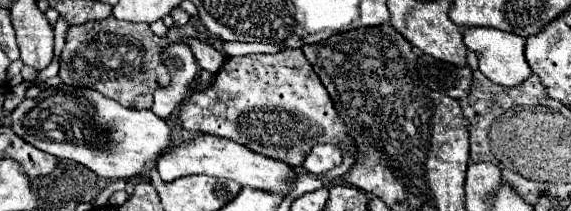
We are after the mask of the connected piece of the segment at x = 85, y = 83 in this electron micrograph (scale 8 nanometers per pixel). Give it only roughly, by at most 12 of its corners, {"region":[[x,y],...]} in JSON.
{"region":[[115,17],[75,25],[59,61],[65,85],[151,109],[169,83],[159,53],[195,37],[157,37]]}

